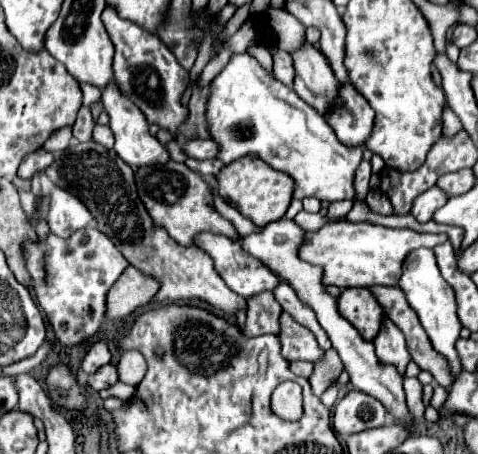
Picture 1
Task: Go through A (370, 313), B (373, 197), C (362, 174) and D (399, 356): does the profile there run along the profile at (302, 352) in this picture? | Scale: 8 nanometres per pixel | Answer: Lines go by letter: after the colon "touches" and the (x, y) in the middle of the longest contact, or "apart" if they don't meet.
A: apart
B: apart
C: apart
D: apart

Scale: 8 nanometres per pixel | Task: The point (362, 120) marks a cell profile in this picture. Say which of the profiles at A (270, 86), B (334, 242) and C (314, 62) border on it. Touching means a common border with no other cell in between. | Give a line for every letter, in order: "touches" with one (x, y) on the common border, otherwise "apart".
A: touches (338, 138)
B: apart
C: touches (334, 103)

